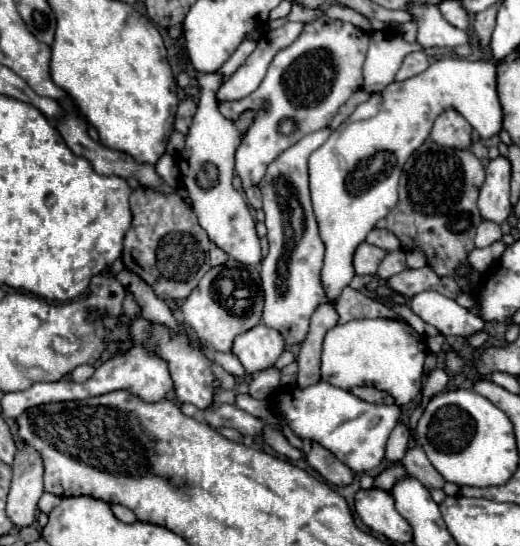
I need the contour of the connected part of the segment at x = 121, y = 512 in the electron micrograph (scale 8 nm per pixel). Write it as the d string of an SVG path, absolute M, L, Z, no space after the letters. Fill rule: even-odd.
M112 505L110 507L112 513L122 521L122 523L134 523L136 521L136 515L128 509L128 507L122 507L122 505Z

